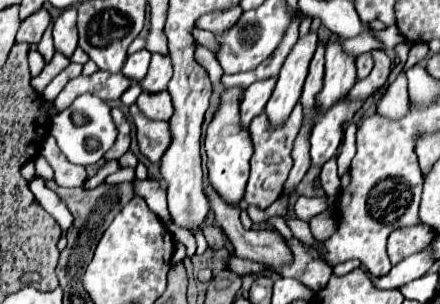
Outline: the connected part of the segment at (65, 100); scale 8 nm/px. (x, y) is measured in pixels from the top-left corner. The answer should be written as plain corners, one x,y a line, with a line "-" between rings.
96,71
88,77
80,75
60,91
60,95
54,99
54,105
58,111
64,111
82,93
98,95
104,101
116,101
130,87
130,83
132,81
126,79
122,73
114,75
110,71

